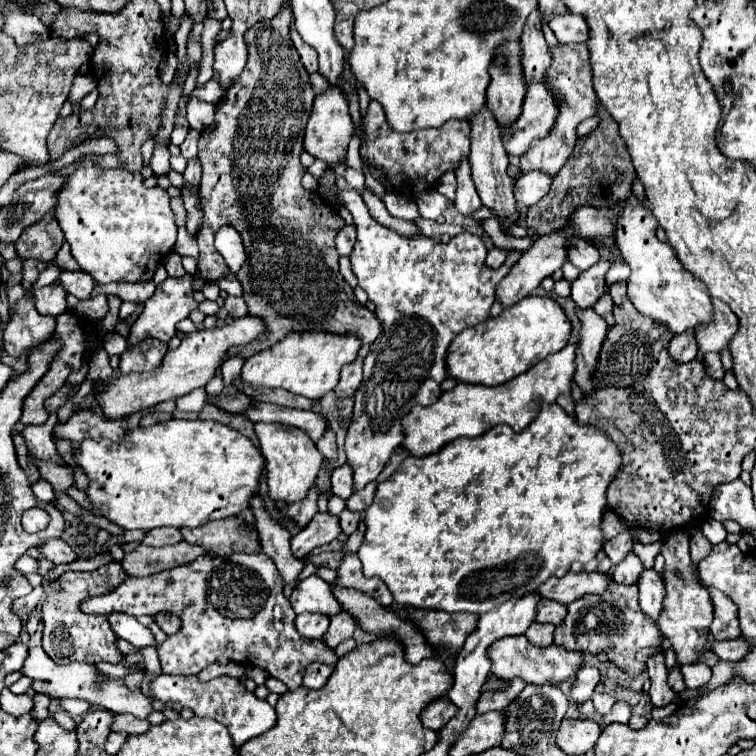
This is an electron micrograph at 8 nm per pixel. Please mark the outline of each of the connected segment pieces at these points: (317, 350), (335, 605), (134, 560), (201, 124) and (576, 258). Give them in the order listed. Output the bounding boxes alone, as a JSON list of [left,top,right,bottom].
[[240,333,360,399],[290,575,342,617],[122,541,208,577],[186,101,216,131],[568,239,600,271]]

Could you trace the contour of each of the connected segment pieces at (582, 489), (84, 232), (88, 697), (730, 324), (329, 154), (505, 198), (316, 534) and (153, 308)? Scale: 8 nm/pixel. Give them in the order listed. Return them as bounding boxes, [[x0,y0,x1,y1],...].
[[358,403,622,615],[56,155,178,285],[22,647,154,719],[696,299,738,353],[304,87,354,165],[470,107,516,223],[291,513,340,559],[128,275,198,345]]

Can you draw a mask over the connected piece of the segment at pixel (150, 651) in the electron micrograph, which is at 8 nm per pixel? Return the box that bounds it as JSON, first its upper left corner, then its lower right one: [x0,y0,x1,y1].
[140,647,160,687]

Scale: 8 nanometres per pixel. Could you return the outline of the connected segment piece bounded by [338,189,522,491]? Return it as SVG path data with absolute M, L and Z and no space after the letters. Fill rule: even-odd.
M342 189L338 197L352 213L358 231L354 251L350 253L352 271L358 279L358 285L376 305L376 315L382 325L378 339L370 345L370 353L364 359L364 381L354 395L354 417L346 435L346 455L348 463L354 467L354 491L360 491L366 483L374 481L382 473L392 451L404 441L406 435L402 431L402 417L410 413L414 405L432 405L436 397L442 395L440 383L448 379L446 355L452 339L464 329L490 317L496 287L522 253L512 251L502 269L488 269L484 263L484 241L472 233L456 235L450 243L438 243L424 235L408 239L376 223L358 191Z

